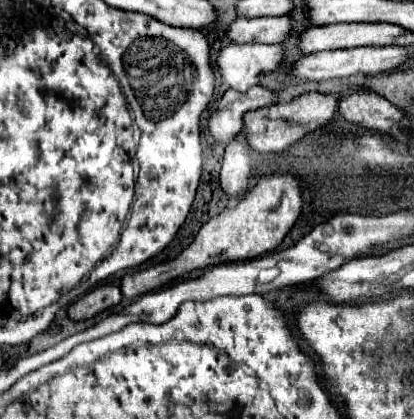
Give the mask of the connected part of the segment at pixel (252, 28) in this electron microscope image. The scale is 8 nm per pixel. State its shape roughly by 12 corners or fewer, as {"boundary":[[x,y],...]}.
{"boundary":[[237,17],[233,43],[281,43],[289,17]]}

